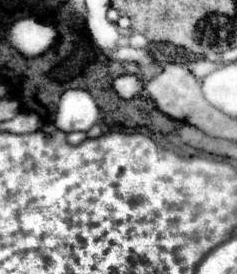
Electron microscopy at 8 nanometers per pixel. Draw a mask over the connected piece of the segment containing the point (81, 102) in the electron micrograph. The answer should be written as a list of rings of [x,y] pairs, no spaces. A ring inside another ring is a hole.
[[[71,88],[61,94],[61,100],[57,104],[57,118],[55,118],[55,126],[59,130],[89,132],[89,128],[95,126],[99,118],[101,118],[99,106],[87,90]]]

